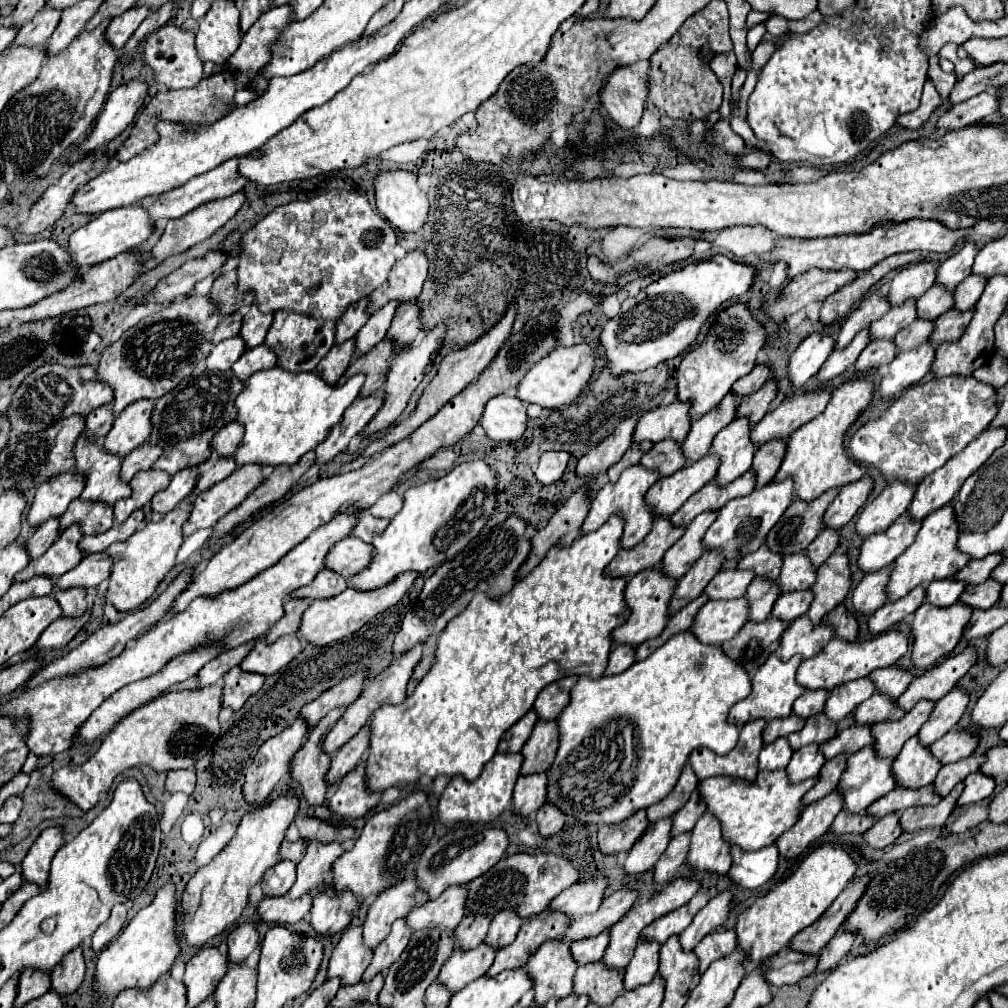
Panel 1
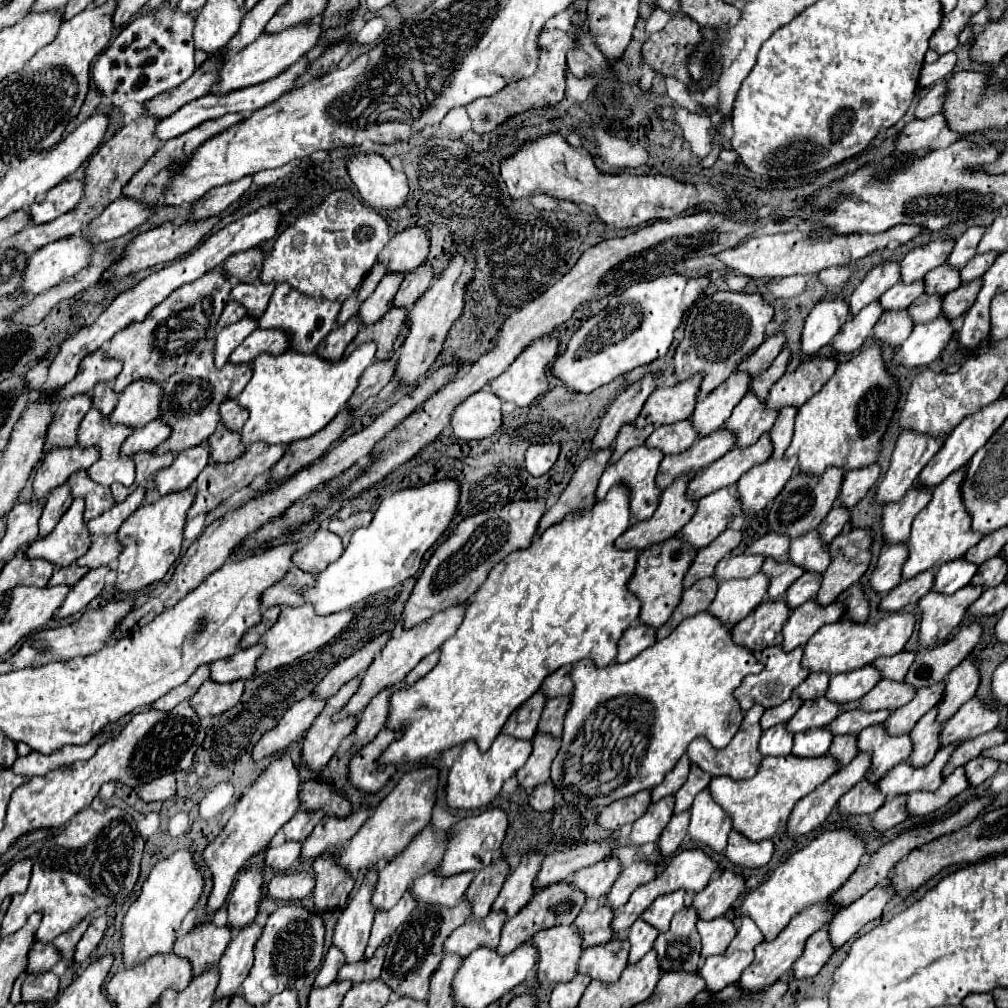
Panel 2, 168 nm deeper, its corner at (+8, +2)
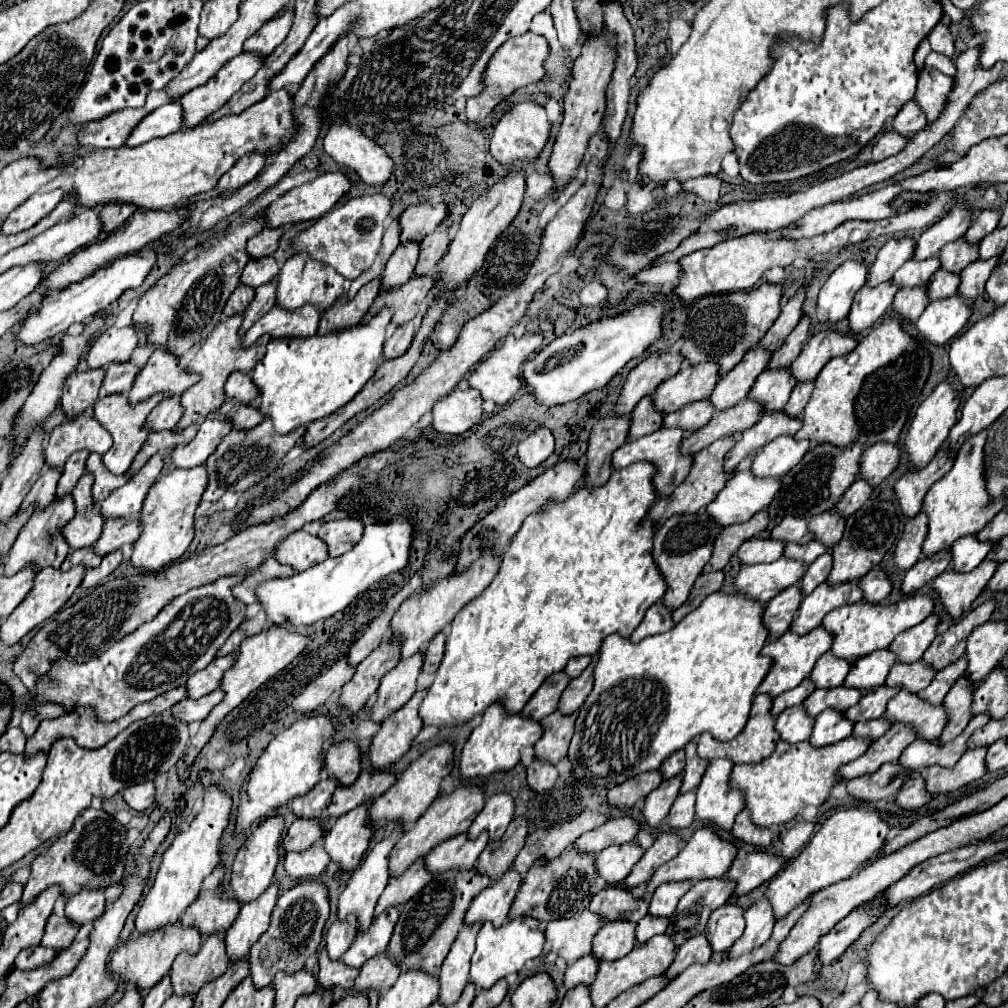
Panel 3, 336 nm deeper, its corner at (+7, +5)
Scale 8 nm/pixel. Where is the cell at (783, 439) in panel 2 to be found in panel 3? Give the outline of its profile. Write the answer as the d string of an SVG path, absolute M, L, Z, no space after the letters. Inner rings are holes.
M812 382L796 384L794 390L792 390L792 394L790 394L790 400L788 400L786 408L784 408L786 416L790 416L790 418L798 418L798 416L802 414L804 406L806 406L810 394L812 394Z

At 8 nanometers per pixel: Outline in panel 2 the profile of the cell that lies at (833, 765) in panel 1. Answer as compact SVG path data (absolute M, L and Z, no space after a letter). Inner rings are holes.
M851 735L835 737L835 739L833 739L833 745L831 745L831 749L829 749L829 753L841 763L841 767L847 765L847 763L859 753L859 749L855 749L855 737L851 737Z

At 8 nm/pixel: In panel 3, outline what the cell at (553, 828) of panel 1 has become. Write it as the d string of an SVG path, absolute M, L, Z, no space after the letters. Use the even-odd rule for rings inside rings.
M534 758L534 762L528 766L528 786L534 792L546 792L554 786L558 778L558 770L554 766L548 766L548 762L540 762Z

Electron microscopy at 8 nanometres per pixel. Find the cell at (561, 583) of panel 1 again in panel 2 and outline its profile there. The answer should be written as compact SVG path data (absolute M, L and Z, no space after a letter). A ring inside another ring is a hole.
M615 485L609 489L609 493L605 495L603 501L597 501L591 509L587 511L579 511L579 513L567 513L563 521L551 525L549 529L545 529L541 535L537 535L531 545L527 549L517 549L513 553L509 553L501 563L497 563L487 581L477 589L477 593L469 599L469 605L467 605L467 613L465 613L465 619L461 623L461 627L457 629L457 633L453 637L449 637L443 645L441 645L441 659L439 663L435 665L435 669L431 669L423 679L419 679L415 685L411 685L409 689L405 691L399 691L391 697L391 713L389 713L389 721L387 721L387 727L389 729L401 729L405 727L403 731L403 737L393 741L387 751L381 755L379 763L381 765L387 765L387 763L399 763L401 759L407 759L409 763L415 763L415 761L421 761L421 759L427 759L429 755L433 753L441 753L453 745L461 745L469 739L475 739L479 749L481 751L487 751L493 743L493 739L499 735L499 731L503 729L505 721L509 719L509 715L521 705L525 703L545 681L547 675L555 673L559 667L563 665L571 665L571 663L577 663L581 659L593 659L597 667L605 667L609 663L615 661L615 655L617 655L617 645L619 645L619 639L621 635L625 633L625 629L637 621L639 617L639 609L641 609L641 601L627 589L627 583L635 571L635 565L637 565L637 549L629 549L629 551L621 551L615 547L615 539L627 531L627 527L631 525L631 511L629 511L629 489L627 485Z

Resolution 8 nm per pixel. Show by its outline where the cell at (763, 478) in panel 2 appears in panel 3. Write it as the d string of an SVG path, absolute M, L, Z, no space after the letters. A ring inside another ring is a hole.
M776 438L768 446L762 446L752 460L752 474L756 478L782 478L788 474L808 452L810 442L796 442L794 438Z

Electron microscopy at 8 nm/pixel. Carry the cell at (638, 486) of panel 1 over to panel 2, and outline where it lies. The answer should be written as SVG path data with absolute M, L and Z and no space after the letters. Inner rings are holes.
M647 445L629 449L617 463L611 463L603 471L601 481L599 481L599 487L597 487L597 501L601 501L613 485L625 483L629 487L629 491L631 491L631 515L635 517L633 521L649 519L655 513L655 509L659 505L659 499L661 499L661 489L655 485L655 475L657 475L657 469L659 469L661 459L663 459L663 451L651 449Z

